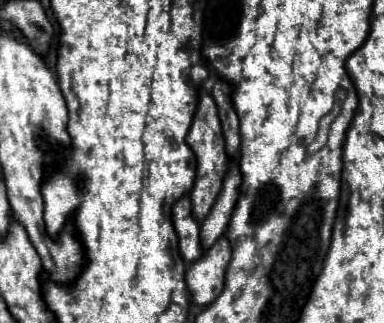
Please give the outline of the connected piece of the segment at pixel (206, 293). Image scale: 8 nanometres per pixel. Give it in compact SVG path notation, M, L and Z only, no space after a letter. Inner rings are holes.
M221 237L199 261L187 269L187 287L197 305L209 305L223 293L223 275L231 261L231 243Z

